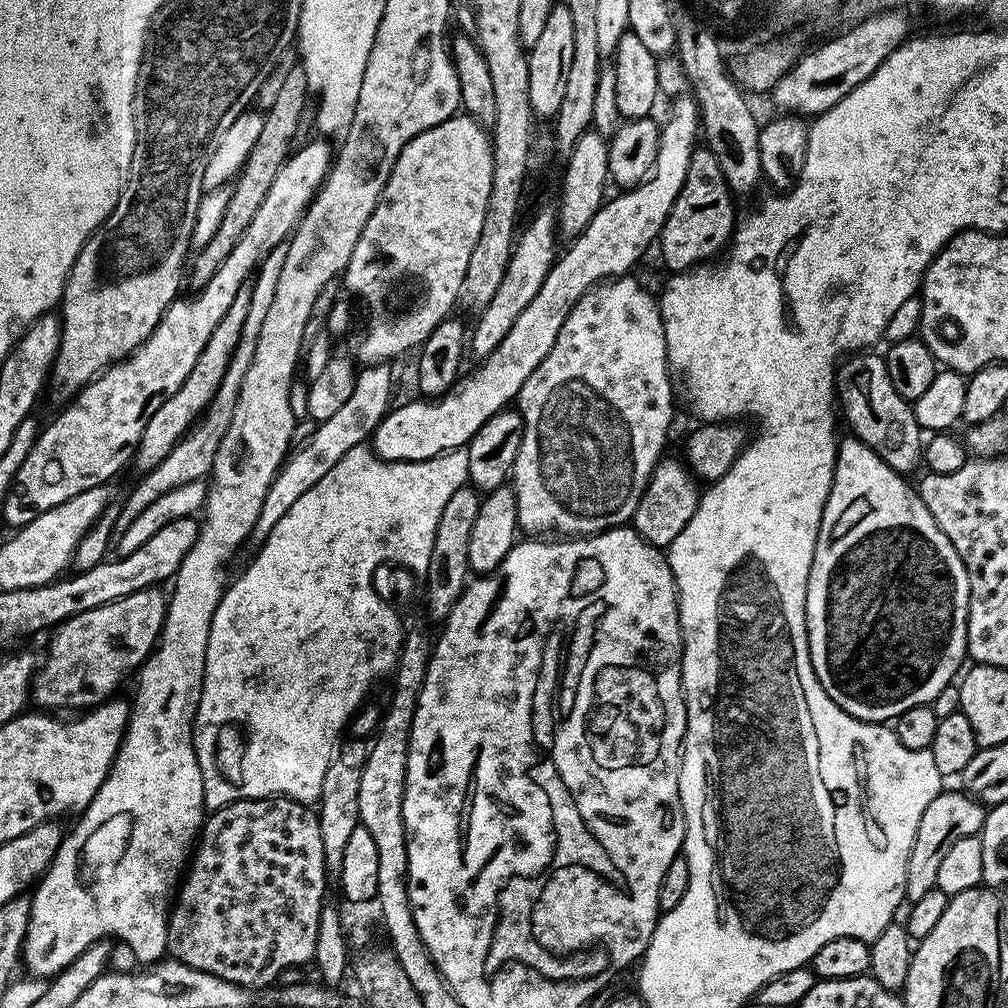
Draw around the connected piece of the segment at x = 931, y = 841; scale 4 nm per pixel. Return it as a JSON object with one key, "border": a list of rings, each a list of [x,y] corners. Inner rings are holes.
{"border":[[[942,790],[939,792],[934,802],[926,806],[922,814],[922,822],[918,822],[918,834],[914,838],[914,846],[910,850],[910,858],[906,866],[904,894],[909,901],[924,897],[928,891],[936,887],[938,862],[942,862],[946,850],[950,850],[950,846],[958,842],[958,838],[975,836],[984,827],[985,805],[963,790],[955,791]]]}

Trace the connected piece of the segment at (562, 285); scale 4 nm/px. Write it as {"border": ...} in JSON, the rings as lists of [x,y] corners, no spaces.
{"border":[[[688,94],[678,97],[672,104],[672,117],[666,122],[663,121],[660,130],[658,158],[656,163],[652,165],[652,171],[644,179],[644,183],[639,184],[637,188],[621,191],[616,194],[620,196],[614,197],[613,200],[611,197],[600,207],[598,214],[594,214],[594,218],[590,218],[590,226],[586,226],[586,230],[582,230],[582,234],[567,245],[568,249],[565,252],[563,249],[557,255],[556,262],[546,274],[538,294],[534,294],[534,302],[530,302],[530,306],[526,306],[526,310],[522,310],[522,314],[518,314],[518,322],[514,322],[514,326],[510,326],[510,334],[506,334],[506,338],[502,338],[498,350],[494,350],[494,354],[490,354],[483,362],[475,365],[476,372],[470,373],[469,376],[468,373],[461,375],[460,379],[452,385],[452,389],[439,398],[415,398],[416,400],[402,405],[401,408],[393,407],[387,416],[383,416],[380,425],[370,437],[371,447],[376,455],[384,460],[429,460],[444,452],[463,449],[468,441],[474,438],[474,434],[478,434],[480,427],[489,418],[505,411],[511,405],[508,403],[511,400],[513,403],[519,397],[526,378],[530,378],[530,374],[534,374],[534,370],[542,362],[542,358],[546,358],[546,354],[550,354],[550,350],[558,338],[558,330],[562,330],[562,322],[566,322],[570,310],[574,310],[574,306],[582,298],[582,294],[586,294],[595,284],[631,273],[632,267],[643,258],[644,251],[651,244],[653,247],[657,243],[666,218],[682,190],[682,182],[686,182],[690,158],[698,147],[698,129],[700,127],[700,113],[696,107],[695,99]]]}

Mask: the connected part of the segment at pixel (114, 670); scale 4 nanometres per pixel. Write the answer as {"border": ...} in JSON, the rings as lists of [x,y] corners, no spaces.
{"border":[[[159,587],[138,590],[134,594],[123,596],[121,600],[110,602],[106,606],[98,606],[94,610],[86,610],[82,614],[71,616],[68,620],[64,621],[63,624],[59,625],[59,627],[51,633],[51,636],[53,636],[52,641],[48,644],[48,657],[43,657],[42,663],[35,673],[34,683],[31,686],[31,699],[34,701],[34,704],[36,700],[35,707],[40,710],[60,710],[56,708],[80,708],[76,710],[91,710],[95,708],[97,704],[102,704],[105,700],[109,699],[109,697],[115,693],[112,691],[115,690],[116,683],[118,683],[127,672],[135,673],[140,665],[147,660],[149,652],[156,647],[156,641],[160,638],[160,627],[163,626],[164,616],[168,612],[168,601],[165,593],[162,594],[160,591],[161,589]]]}

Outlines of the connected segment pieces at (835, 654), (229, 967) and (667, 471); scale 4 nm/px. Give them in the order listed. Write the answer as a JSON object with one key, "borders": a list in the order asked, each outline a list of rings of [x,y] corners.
{"borders":[[[[851,434],[845,435],[836,449],[836,465],[834,478],[830,486],[828,501],[822,514],[822,522],[818,530],[818,538],[814,546],[814,558],[808,575],[806,586],[806,618],[808,619],[808,649],[814,666],[814,674],[820,685],[830,694],[842,711],[869,724],[895,721],[910,706],[931,704],[944,687],[951,685],[961,671],[960,663],[965,663],[968,651],[968,575],[962,558],[958,558],[958,550],[942,534],[938,522],[926,510],[919,491],[907,484],[901,473],[895,472],[870,446]]],[[[269,796],[262,800],[239,800],[224,808],[215,809],[205,819],[204,826],[200,829],[194,855],[187,865],[186,875],[174,896],[174,903],[168,918],[167,955],[186,966],[194,966],[194,970],[206,970],[218,978],[226,978],[226,982],[234,982],[243,988],[259,990],[259,988],[266,987],[267,984],[275,985],[281,969],[299,968],[307,966],[306,964],[311,965],[315,961],[320,915],[326,907],[324,887],[328,883],[330,883],[330,877],[324,861],[322,826],[315,807],[300,804],[297,800],[291,800],[289,796]]],[[[661,459],[653,470],[646,490],[638,502],[638,510],[631,518],[637,534],[651,542],[655,548],[667,549],[668,545],[674,542],[674,538],[678,538],[678,534],[682,534],[686,522],[690,522],[690,518],[694,518],[694,510],[698,510],[702,492],[696,487],[698,487],[698,481],[688,471],[688,466],[683,459]]]]}

